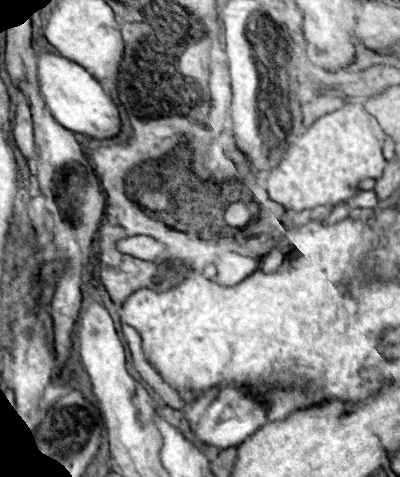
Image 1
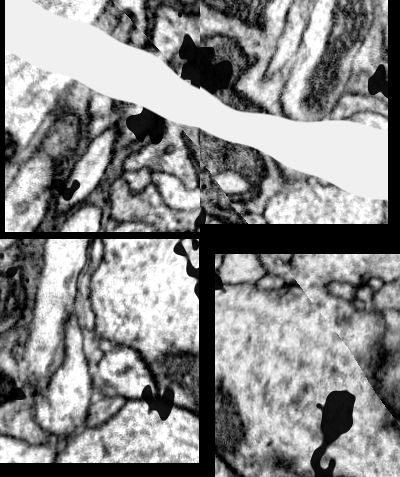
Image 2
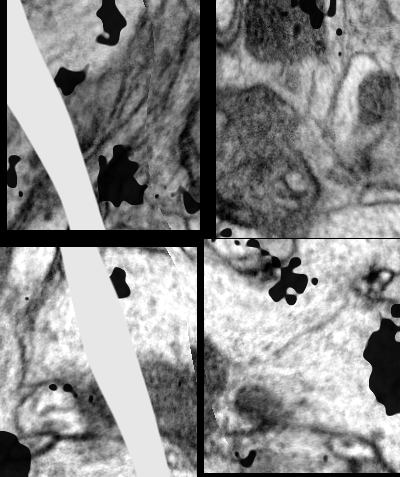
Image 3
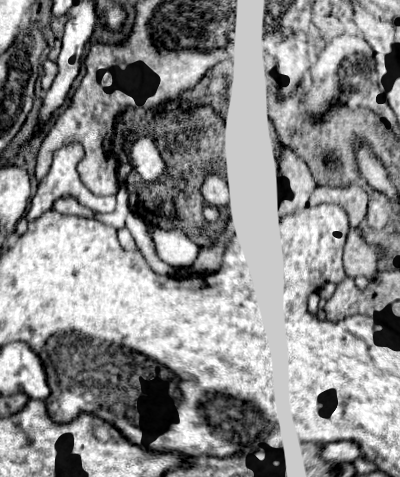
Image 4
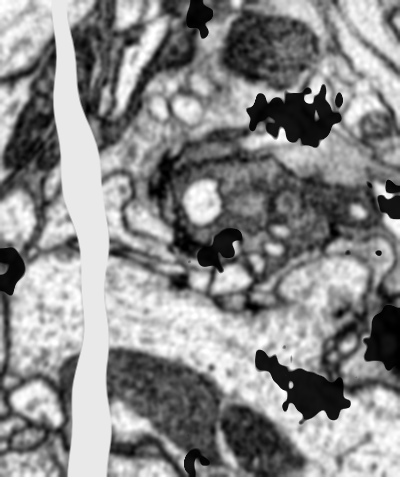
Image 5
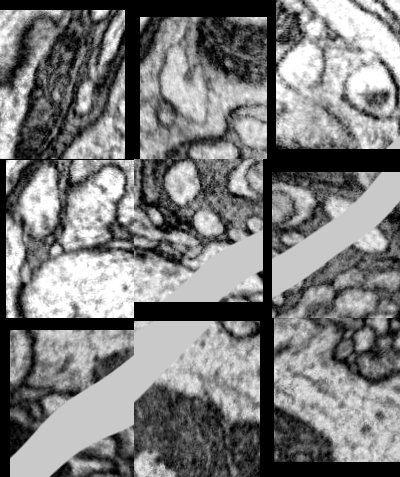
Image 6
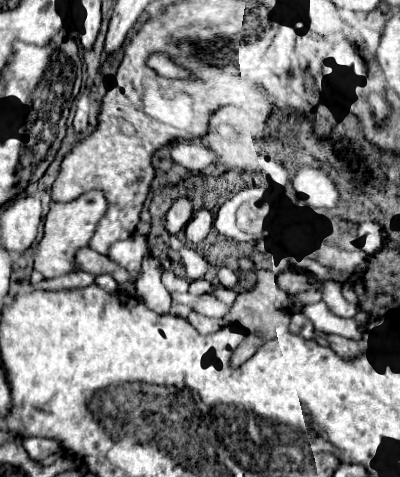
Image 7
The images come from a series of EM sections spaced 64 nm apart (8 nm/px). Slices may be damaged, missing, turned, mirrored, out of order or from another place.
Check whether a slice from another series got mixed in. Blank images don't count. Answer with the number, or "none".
none

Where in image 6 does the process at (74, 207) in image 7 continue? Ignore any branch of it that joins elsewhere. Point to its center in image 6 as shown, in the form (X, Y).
(92, 214)

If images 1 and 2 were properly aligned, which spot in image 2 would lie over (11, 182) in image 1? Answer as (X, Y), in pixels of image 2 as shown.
(96, 19)

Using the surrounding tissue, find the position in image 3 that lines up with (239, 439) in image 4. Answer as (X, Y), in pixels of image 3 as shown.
(263, 417)

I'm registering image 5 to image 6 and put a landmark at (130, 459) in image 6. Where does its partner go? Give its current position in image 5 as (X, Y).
(51, 412)

